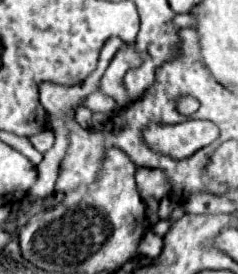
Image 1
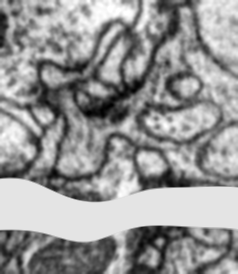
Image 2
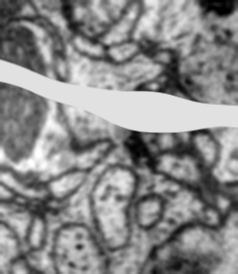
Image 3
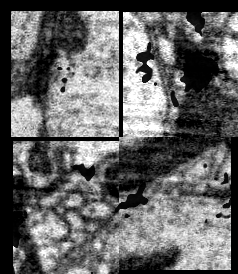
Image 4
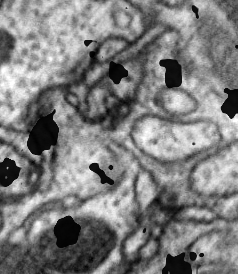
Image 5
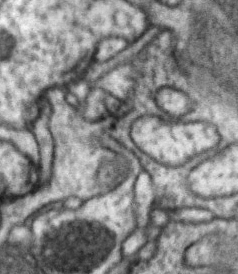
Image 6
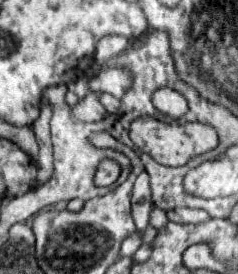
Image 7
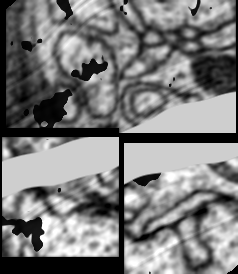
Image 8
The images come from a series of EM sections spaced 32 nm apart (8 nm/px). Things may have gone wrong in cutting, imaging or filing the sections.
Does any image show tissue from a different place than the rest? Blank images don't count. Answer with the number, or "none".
4

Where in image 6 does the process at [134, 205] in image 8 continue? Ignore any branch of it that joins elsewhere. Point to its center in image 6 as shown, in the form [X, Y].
[94, 109]

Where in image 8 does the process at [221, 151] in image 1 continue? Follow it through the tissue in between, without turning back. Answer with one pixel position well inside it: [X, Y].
[92, 7]

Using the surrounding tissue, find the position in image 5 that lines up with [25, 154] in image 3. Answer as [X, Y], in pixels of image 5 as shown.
[112, 228]

